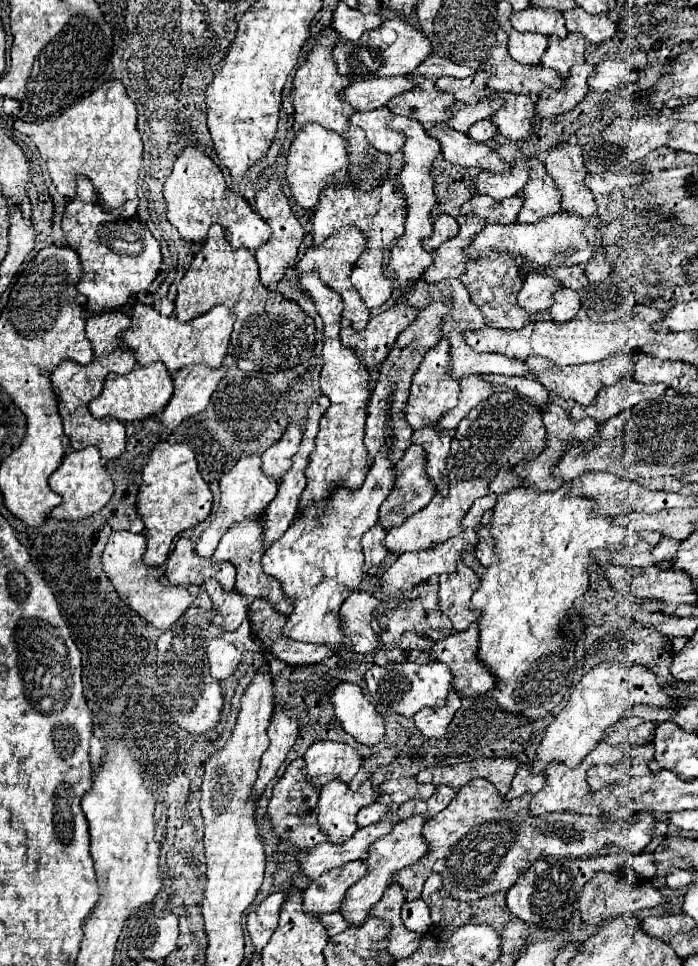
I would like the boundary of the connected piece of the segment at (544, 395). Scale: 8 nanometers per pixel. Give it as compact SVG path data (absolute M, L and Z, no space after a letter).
M482 374L484 380L488 380L490 384L498 386L498 388L510 388L514 392L518 392L522 398L528 398L532 402L536 402L538 406L544 406L550 400L548 390L536 380L536 378L520 378L520 376L490 376L490 374Z

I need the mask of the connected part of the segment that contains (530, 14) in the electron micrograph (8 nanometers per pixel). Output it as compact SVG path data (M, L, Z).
M526 8L526 10L520 10L520 12L514 12L512 18L510 18L512 26L520 32L540 32L544 36L566 36L568 30L564 26L564 16L558 12L558 10L552 10L552 8Z

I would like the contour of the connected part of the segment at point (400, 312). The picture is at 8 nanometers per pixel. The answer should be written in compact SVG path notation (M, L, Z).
M400 300L386 312L374 316L362 332L354 330L352 326L344 326L340 330L340 340L342 344L354 348L354 352L362 356L362 364L366 364L370 370L388 356L394 340L406 326L414 322L416 314L418 312L414 312L414 308Z

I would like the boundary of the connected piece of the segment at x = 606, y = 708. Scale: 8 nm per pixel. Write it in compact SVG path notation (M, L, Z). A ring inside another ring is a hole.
M598 664L590 670L572 690L568 704L556 716L556 720L546 728L546 734L536 750L536 760L532 762L532 772L540 774L546 770L550 762L562 762L568 768L578 766L588 752L592 752L602 736L624 718L626 710L642 704L642 706L658 706L658 708L674 708L674 698L656 684L656 676L644 666L628 666L628 664Z

